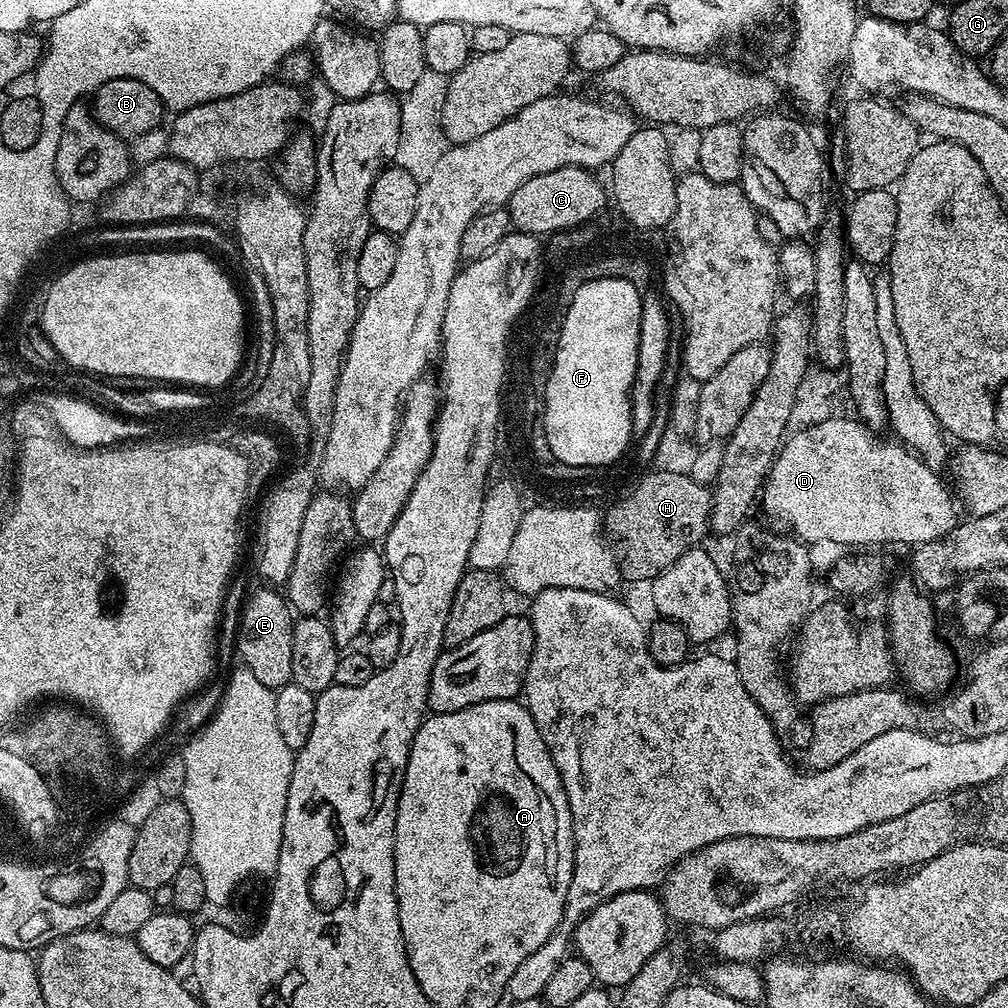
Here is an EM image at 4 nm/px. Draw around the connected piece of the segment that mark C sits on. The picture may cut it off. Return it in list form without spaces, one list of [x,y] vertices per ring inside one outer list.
[[[559,168],[522,182],[506,205],[511,227],[521,234],[544,238],[595,221],[604,208],[606,188],[592,176],[586,168]]]

